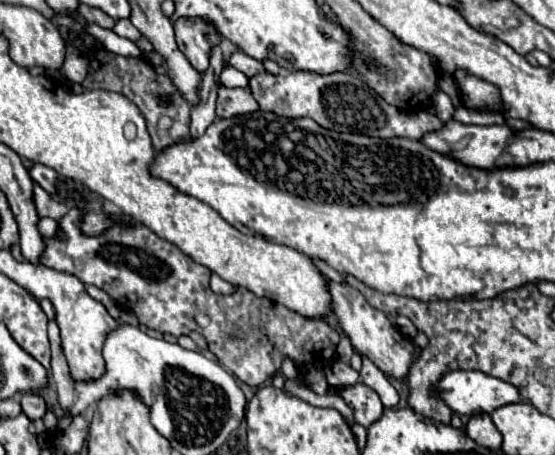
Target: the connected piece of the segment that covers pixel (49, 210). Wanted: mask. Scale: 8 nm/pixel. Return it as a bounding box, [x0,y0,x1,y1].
[35,184,69,220]

